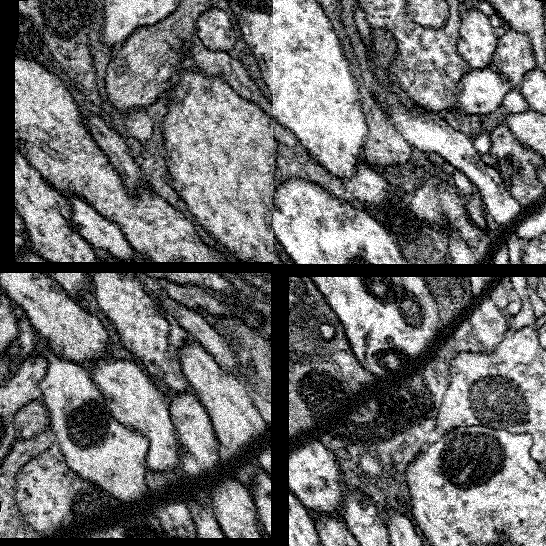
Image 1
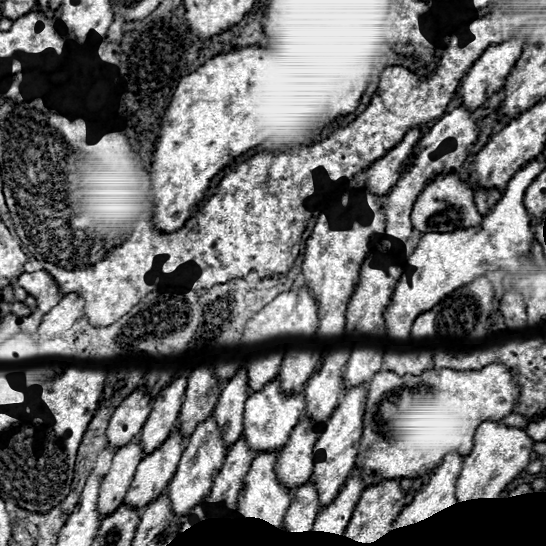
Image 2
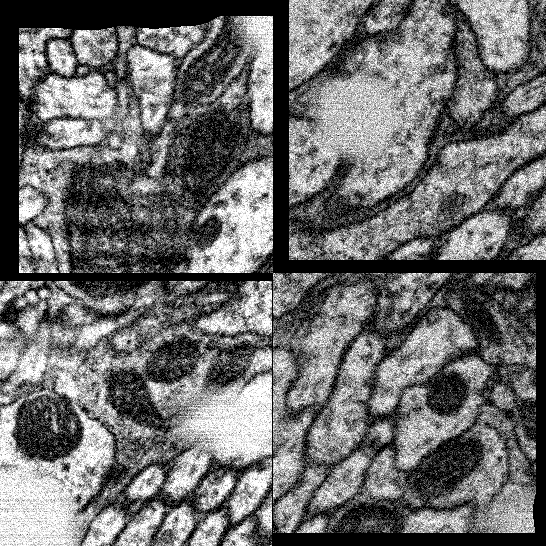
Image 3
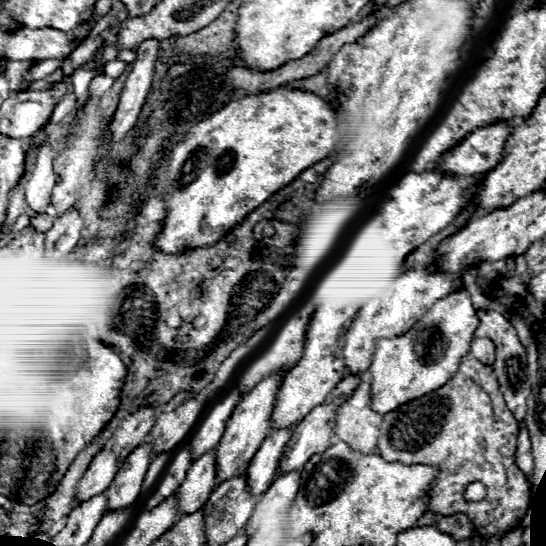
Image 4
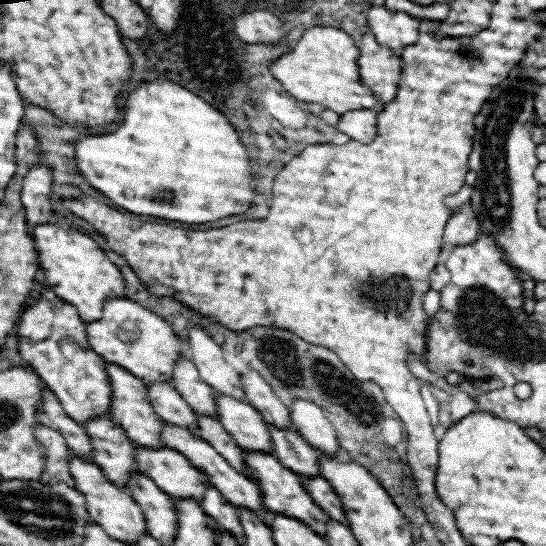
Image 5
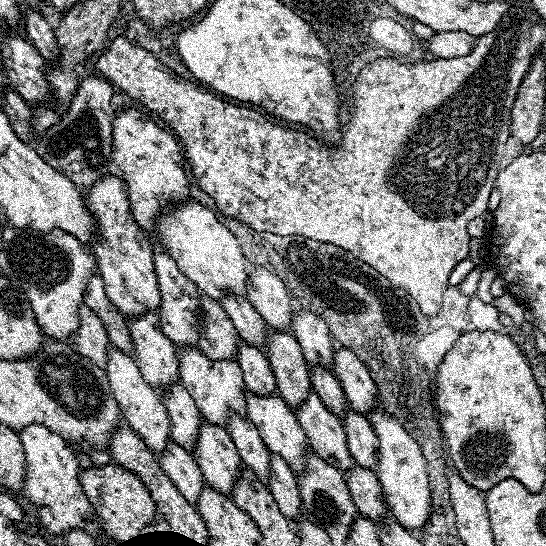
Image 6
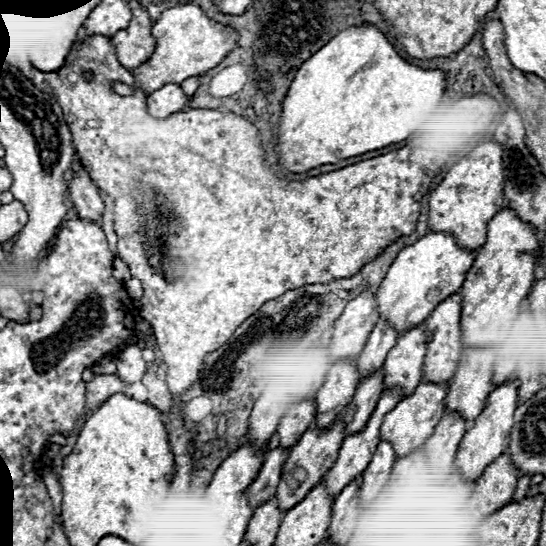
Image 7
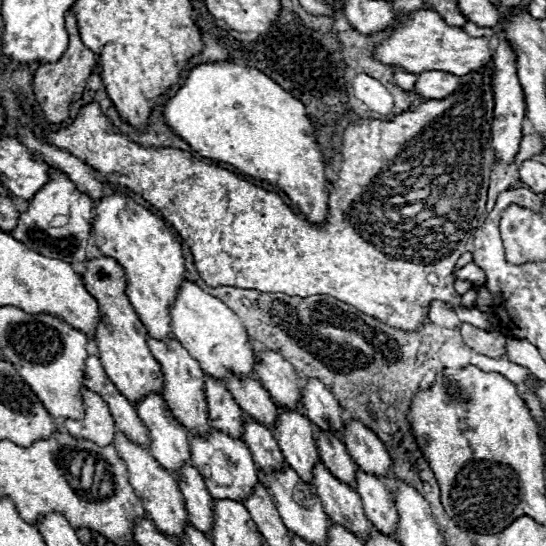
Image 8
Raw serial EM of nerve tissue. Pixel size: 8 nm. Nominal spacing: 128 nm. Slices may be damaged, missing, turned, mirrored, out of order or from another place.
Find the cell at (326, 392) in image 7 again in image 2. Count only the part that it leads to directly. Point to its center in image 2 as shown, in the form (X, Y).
(202, 392)

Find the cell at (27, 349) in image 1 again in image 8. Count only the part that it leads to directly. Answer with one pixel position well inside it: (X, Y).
(5, 216)

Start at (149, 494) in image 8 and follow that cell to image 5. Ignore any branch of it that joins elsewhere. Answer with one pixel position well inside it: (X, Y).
(118, 513)

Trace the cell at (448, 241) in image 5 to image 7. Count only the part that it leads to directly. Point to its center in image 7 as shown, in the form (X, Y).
(84, 192)

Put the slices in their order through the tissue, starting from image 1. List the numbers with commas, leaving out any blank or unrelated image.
1, 4, 3, 2, 8, 6, 7, 5

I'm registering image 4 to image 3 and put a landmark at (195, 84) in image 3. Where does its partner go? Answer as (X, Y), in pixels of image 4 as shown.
(193, 1)

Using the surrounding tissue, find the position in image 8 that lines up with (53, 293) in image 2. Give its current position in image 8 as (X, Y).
(442, 289)

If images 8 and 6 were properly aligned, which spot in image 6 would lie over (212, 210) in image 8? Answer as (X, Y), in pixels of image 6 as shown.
(232, 150)

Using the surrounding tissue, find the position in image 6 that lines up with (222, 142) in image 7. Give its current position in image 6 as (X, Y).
(383, 85)

